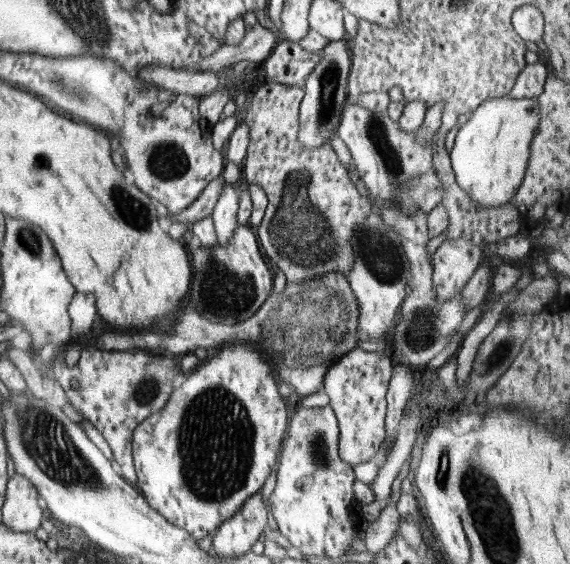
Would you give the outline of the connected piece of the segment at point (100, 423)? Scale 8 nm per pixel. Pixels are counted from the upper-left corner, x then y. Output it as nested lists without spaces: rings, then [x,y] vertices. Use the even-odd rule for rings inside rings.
[[[88,347],[82,350],[76,365],[68,366],[60,350],[53,359],[53,377],[60,382],[72,408],[92,423],[106,439],[112,449],[115,466],[121,476],[136,482],[137,475],[133,464],[133,433],[142,421],[159,412],[174,391],[174,377],[181,366],[172,364],[168,357],[152,357],[147,350],[138,352],[107,351]],[[72,380],[78,382],[78,388],[72,387]]]

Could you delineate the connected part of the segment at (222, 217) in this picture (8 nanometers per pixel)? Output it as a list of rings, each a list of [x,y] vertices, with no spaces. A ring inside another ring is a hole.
[[[224,182],[220,199],[212,211],[212,220],[216,228],[216,236],[220,246],[228,246],[234,230],[239,225],[237,221],[240,187],[247,186],[247,182],[236,182],[234,186]]]

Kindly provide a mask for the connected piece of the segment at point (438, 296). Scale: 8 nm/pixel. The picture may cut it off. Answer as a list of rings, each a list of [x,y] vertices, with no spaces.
[[[457,238],[445,241],[432,254],[434,301],[446,302],[458,296],[482,262],[482,244]]]

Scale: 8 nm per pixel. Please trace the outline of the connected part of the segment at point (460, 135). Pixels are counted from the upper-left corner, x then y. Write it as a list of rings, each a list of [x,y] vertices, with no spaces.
[[[508,96],[488,98],[468,114],[467,122],[458,130],[452,150],[450,162],[456,182],[470,198],[476,208],[496,209],[511,202],[522,184],[528,157],[530,143],[538,129],[539,104],[537,98],[510,98]]]

